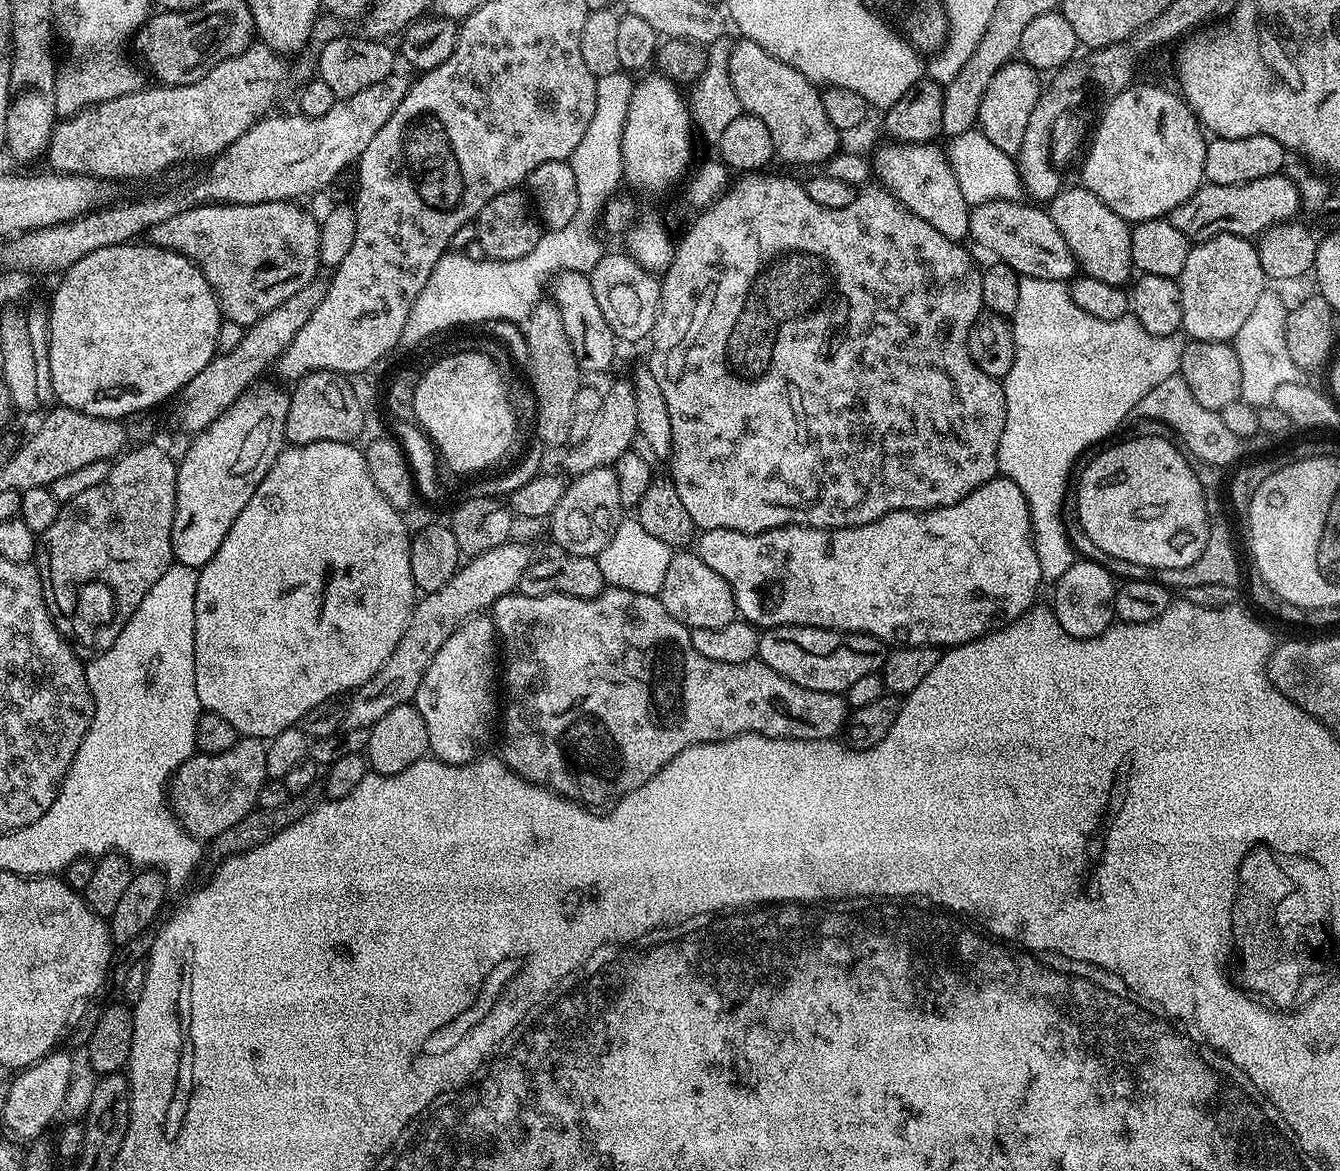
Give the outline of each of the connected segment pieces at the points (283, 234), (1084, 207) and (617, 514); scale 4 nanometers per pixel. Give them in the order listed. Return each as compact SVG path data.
M290 200L257 204L200 204L197 208L182 210L182 214L174 214L174 218L166 218L166 222L158 222L158 226L152 228L150 240L156 247L182 254L200 267L206 282L210 282L216 291L223 319L251 326L298 294L298 290L313 283L317 279L316 271L321 271L320 220L300 206Z
M1061 187L1060 192L1050 202L1050 211L1054 226L1062 230L1062 238L1066 238L1066 246L1070 246L1083 275L1102 278L1102 282L1121 286L1127 285L1133 279L1134 269L1130 254L1132 230L1129 221L1114 214L1114 210L1110 210L1110 206L1106 206L1106 202L1099 200L1089 188Z
M615 467L590 470L575 477L565 487L562 502L554 506L550 523L552 536L561 553L570 556L599 557L600 551L610 542L622 519L622 509L618 498L618 478Z

